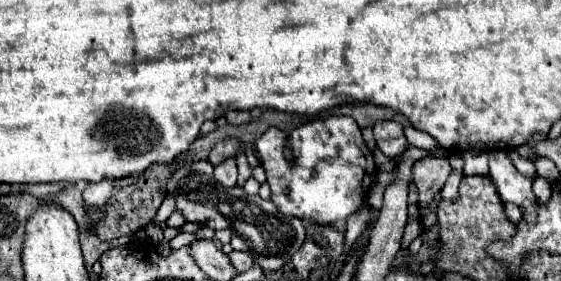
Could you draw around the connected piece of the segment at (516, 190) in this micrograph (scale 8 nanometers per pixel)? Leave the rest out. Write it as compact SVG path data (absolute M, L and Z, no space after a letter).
M490 151L488 159L490 159L490 177L496 183L502 201L518 203L520 209L524 207L524 219L528 219L528 223L536 223L538 201L532 191L536 175L530 177L518 173L508 155L500 155L500 151Z

